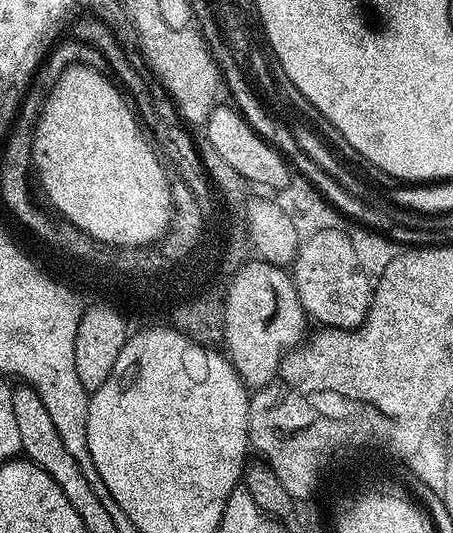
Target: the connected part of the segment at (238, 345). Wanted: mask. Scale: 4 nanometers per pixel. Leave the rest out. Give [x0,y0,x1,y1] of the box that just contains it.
[227,261,309,391]

